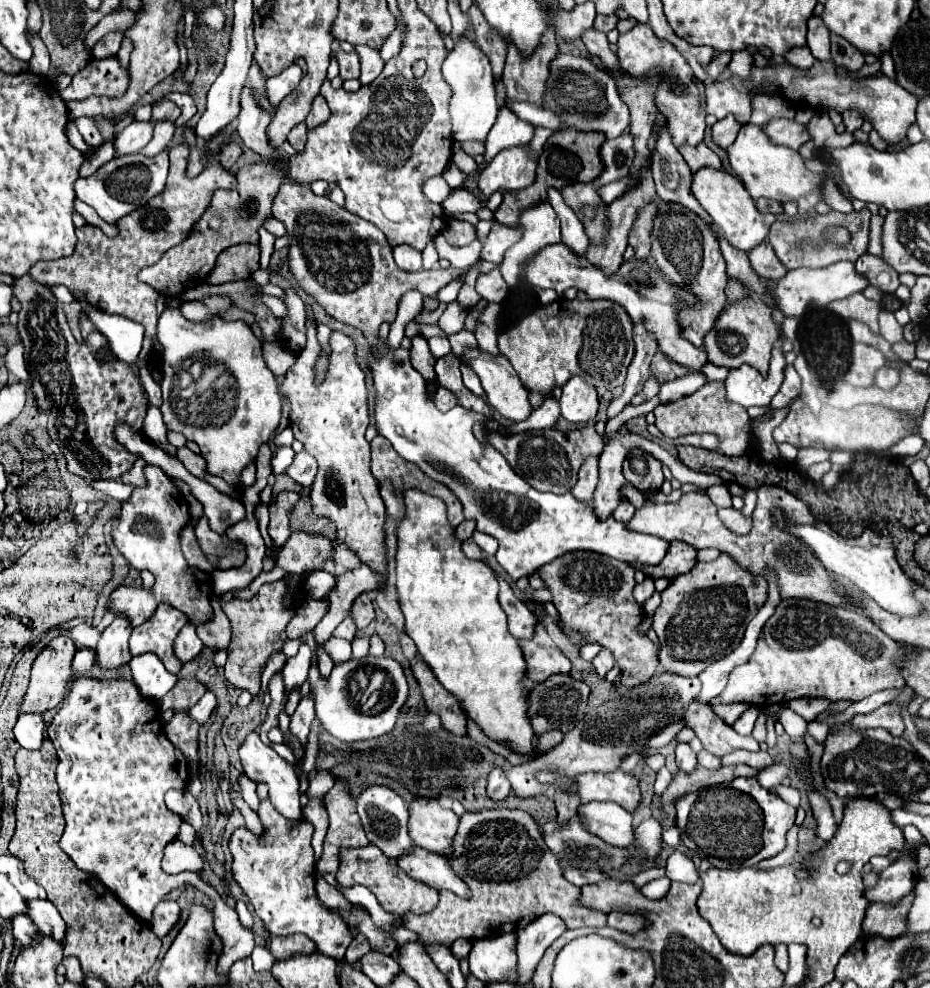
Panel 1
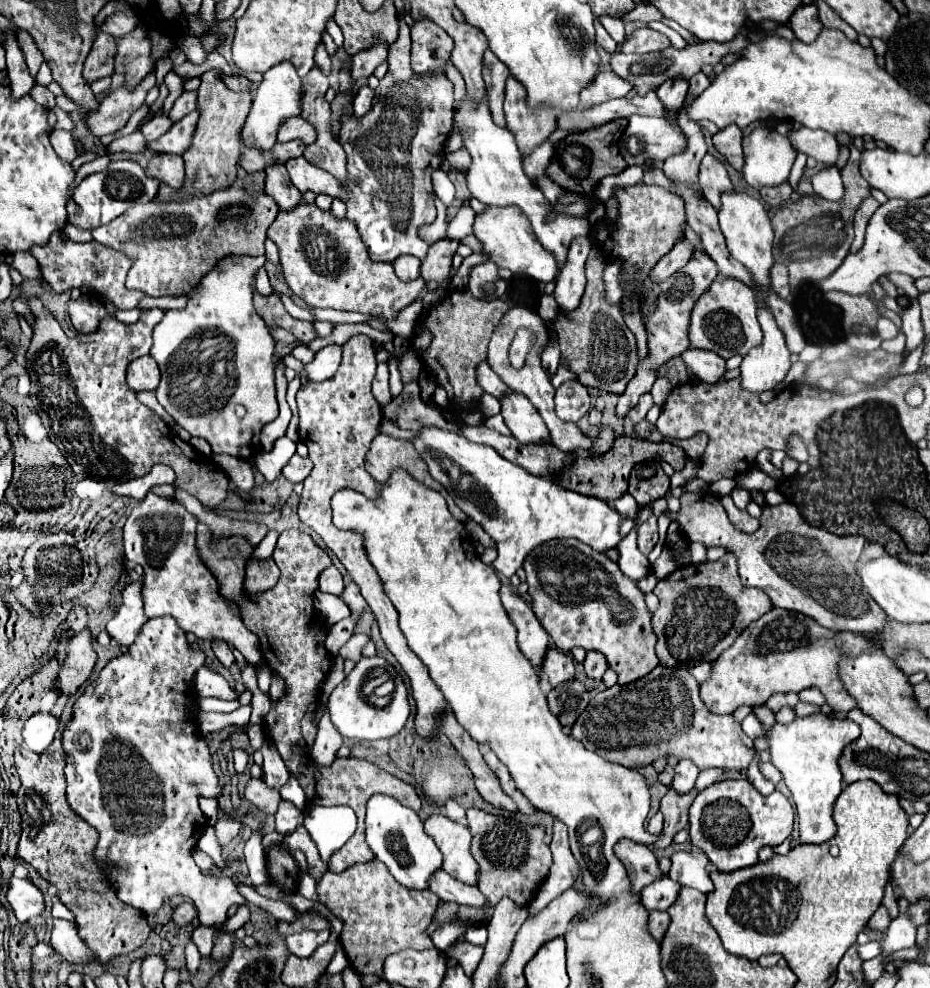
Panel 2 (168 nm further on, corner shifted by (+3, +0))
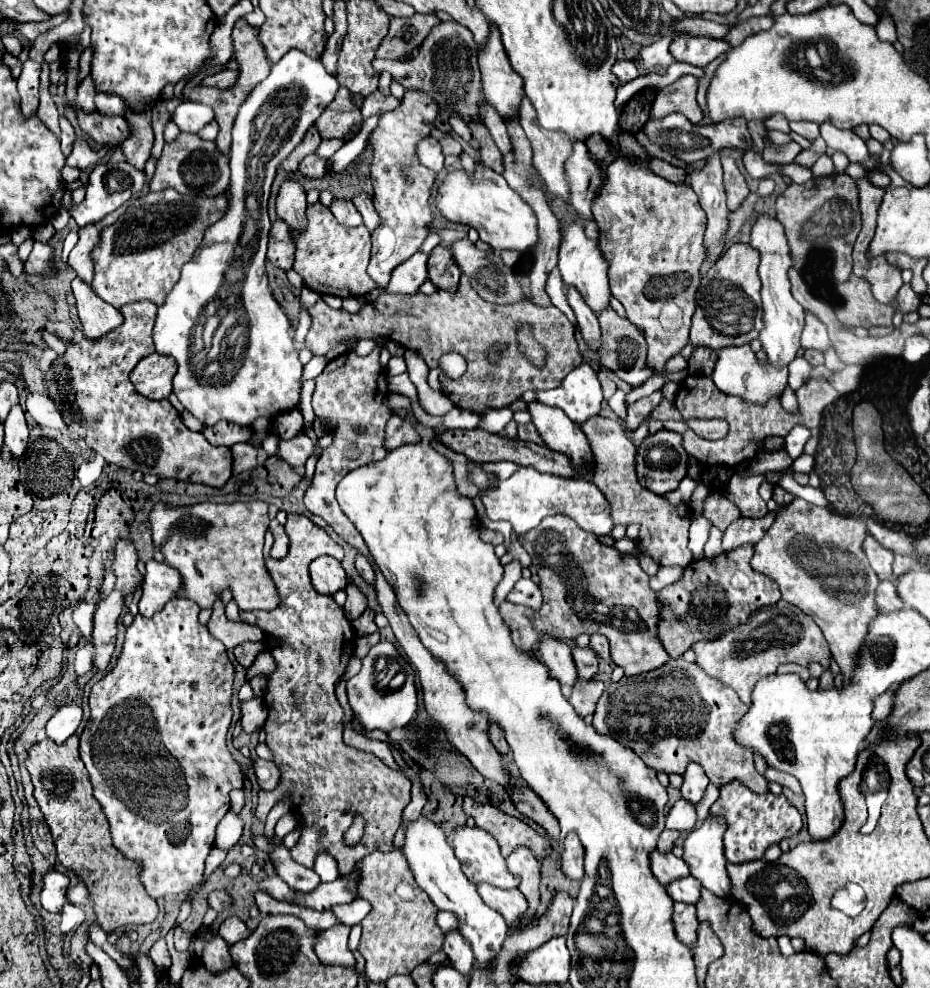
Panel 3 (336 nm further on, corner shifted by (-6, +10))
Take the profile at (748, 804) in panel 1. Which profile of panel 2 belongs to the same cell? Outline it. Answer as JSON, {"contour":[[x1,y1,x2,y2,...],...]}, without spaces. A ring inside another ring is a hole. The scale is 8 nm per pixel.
{"contour":[[723,780,697,794,689,808,689,840,703,850,719,872,733,872,757,862,763,846,779,846,793,832,793,806,781,794,759,794,747,780]]}

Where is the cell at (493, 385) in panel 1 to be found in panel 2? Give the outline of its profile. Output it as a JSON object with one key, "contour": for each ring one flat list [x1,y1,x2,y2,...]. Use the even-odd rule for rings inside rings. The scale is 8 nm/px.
{"contour":[[509,392,499,398,501,402,501,416,505,418,505,424,513,432,513,436,523,442,539,442,539,440,551,440,547,426,539,412,535,412,535,406,519,392]]}

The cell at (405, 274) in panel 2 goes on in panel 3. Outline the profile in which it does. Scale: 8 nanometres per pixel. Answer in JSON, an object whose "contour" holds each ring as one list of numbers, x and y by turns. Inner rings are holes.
{"contour":[[416,252,412,258,408,258,406,262,402,262,400,266,396,266,396,270,392,272,390,284,384,290,374,289,366,295,368,302,376,301,376,298,383,292,404,292,404,294,416,294,418,288,428,280,426,274,426,262,428,256,422,252]]}

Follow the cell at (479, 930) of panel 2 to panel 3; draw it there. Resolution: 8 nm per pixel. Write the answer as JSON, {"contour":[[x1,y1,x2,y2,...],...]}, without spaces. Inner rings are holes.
{"contour":[[418,818,406,830,406,844,402,852,408,858,408,864,412,868,418,886,430,896,430,900,438,906,438,910,452,912,458,918,460,924,458,932,468,940,474,952,474,964,472,964,474,970,488,970,490,962,502,950,508,926,496,910,490,910,490,906,486,906,480,900,476,886,460,870,460,862,450,844,446,842,444,832,432,820,424,822,422,818]]}

